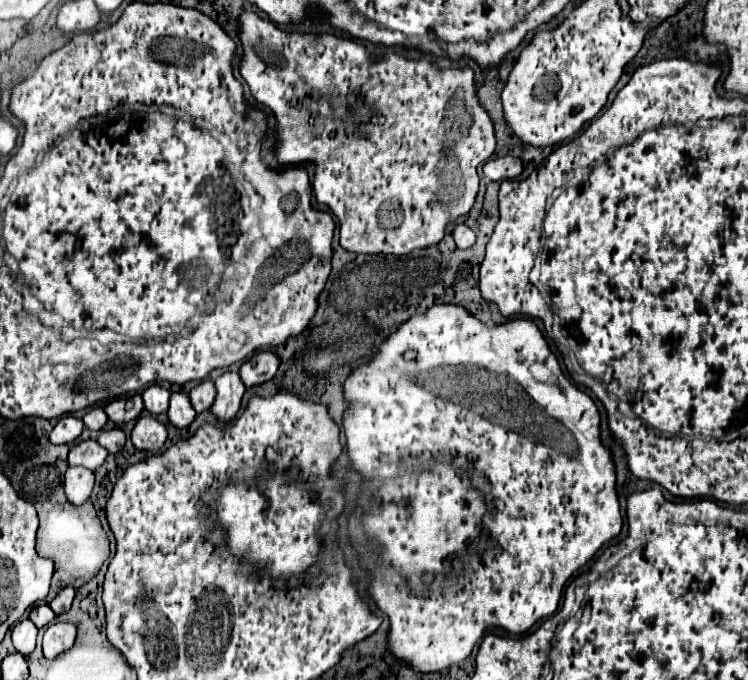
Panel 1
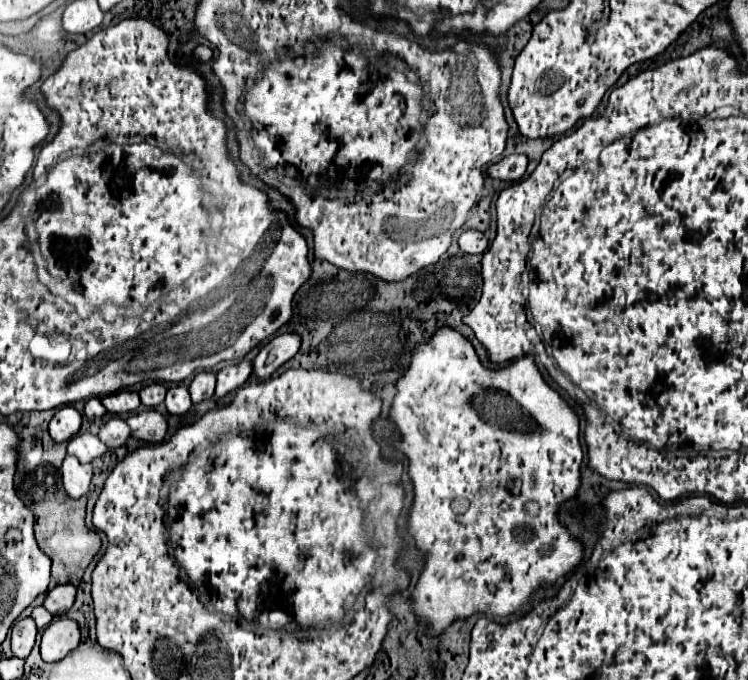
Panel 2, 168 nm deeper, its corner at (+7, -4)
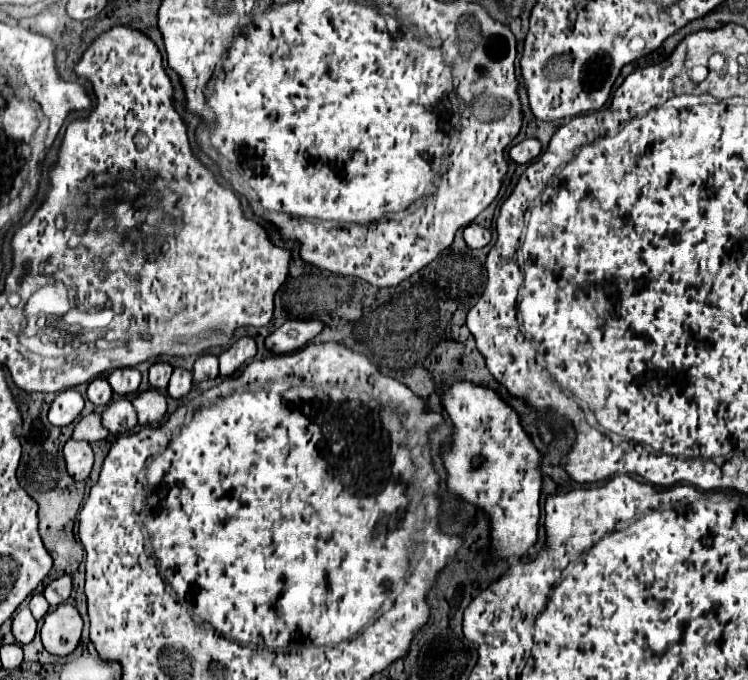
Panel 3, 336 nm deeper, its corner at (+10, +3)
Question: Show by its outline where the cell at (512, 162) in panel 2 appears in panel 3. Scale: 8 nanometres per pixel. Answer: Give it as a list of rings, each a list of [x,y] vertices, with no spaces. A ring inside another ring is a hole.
[[[530,138],[530,140],[522,140],[520,144],[510,148],[510,160],[516,164],[528,164],[530,160],[534,160],[540,154],[542,146],[538,140]]]

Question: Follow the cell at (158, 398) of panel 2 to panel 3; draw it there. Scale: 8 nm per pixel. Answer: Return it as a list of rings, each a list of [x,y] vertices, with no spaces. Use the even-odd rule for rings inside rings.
[[[152,364],[150,372],[148,372],[148,382],[150,382],[152,388],[164,392],[170,376],[172,376],[172,366],[170,364]]]

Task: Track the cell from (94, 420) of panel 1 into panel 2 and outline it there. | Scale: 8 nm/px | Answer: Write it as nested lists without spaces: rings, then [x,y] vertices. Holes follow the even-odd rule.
[[[91,397],[91,399],[87,401],[87,405],[85,405],[85,417],[87,417],[89,421],[101,419],[105,413],[107,413],[107,411],[105,411],[105,407],[103,407],[103,403],[101,403],[99,397]]]

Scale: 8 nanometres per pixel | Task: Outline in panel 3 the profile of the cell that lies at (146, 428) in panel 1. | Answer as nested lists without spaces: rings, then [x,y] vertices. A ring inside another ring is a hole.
[[[146,390],[136,394],[132,398],[132,406],[136,408],[140,426],[154,426],[162,422],[166,414],[166,398],[156,390]]]

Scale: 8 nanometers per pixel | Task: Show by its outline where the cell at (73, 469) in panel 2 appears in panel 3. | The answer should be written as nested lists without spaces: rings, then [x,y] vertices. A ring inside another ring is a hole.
[[[68,440],[64,444],[64,458],[66,458],[66,468],[68,474],[76,480],[82,482],[90,476],[92,464],[94,464],[94,452],[88,442],[78,442],[78,440]]]

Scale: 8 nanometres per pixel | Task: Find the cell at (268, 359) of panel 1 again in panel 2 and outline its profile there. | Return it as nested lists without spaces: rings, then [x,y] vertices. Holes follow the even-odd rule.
[[[283,333],[273,337],[255,357],[253,361],[253,375],[261,381],[267,379],[273,371],[277,371],[283,363],[287,363],[301,347],[301,335],[297,333]]]

